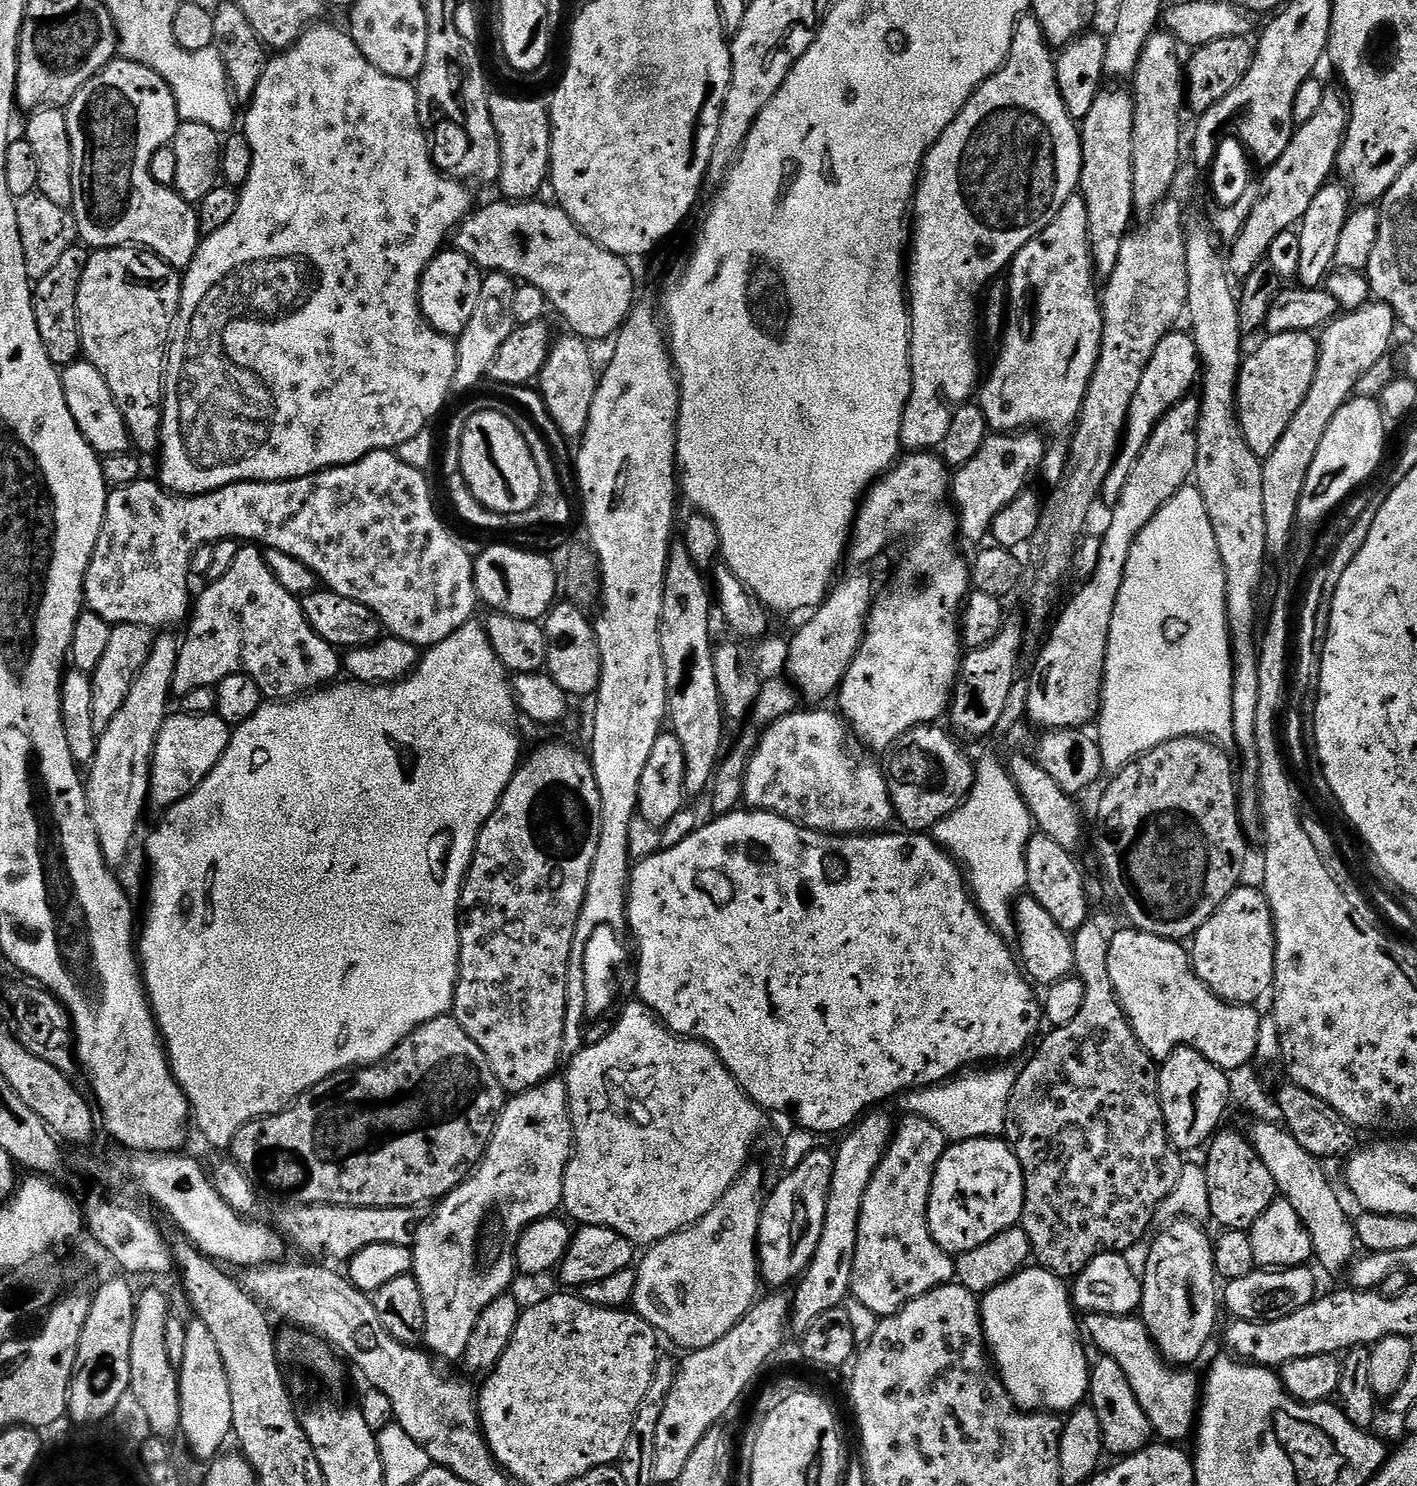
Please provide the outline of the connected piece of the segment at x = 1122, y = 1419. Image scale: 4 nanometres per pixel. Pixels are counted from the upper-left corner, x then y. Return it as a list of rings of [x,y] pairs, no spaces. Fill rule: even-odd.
[[[1100,1356],[1091,1365],[1088,1373],[1088,1396],[1090,1407],[1098,1414],[1098,1426],[1102,1426],[1102,1442],[1104,1451],[1109,1457],[1123,1458],[1141,1452],[1153,1443],[1154,1433],[1150,1426],[1150,1418],[1138,1406],[1138,1398],[1134,1398],[1134,1390],[1126,1373],[1114,1358]]]

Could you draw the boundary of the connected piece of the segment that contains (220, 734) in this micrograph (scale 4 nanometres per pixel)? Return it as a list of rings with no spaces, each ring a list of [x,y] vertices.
[[[215,714],[210,716],[169,715],[158,734],[152,755],[152,773],[148,798],[151,807],[167,810],[179,800],[185,800],[210,775],[223,758],[232,741],[232,728]]]

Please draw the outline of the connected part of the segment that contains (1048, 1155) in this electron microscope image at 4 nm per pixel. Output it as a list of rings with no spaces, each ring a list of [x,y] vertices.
[[[1095,922],[1084,924],[1072,936],[1072,949],[1076,963],[1074,972],[1084,984],[1082,1010],[1078,1010],[1078,1018],[1074,1018],[1074,1022],[1066,1022],[1066,1026],[1061,1028],[1052,1028],[1049,1036],[1041,1042],[1040,1049],[1033,1054],[1032,1061],[1025,1066],[1024,1072],[1022,1068],[1018,1076],[1020,1109],[1016,1112],[1015,1107],[1008,1107],[1004,1123],[1003,1139],[1012,1145],[1012,1152],[1018,1158],[1024,1175],[1024,1209],[1020,1215],[1019,1227],[1024,1228],[1030,1238],[1035,1263],[1061,1278],[1079,1276],[1082,1269],[1096,1256],[1101,1256],[1103,1252],[1131,1253],[1131,1248],[1147,1234],[1152,1219],[1157,1219],[1158,1209],[1164,1199],[1172,1193],[1174,1186],[1178,1186],[1178,1178],[1182,1178],[1182,1170],[1186,1163],[1185,1157],[1172,1147],[1172,1140],[1166,1130],[1160,1101],[1160,1074],[1157,1061],[1148,1056],[1146,1050],[1138,1042],[1114,990],[1110,986],[1108,941],[1109,937],[1106,932],[1104,936],[1103,930]]]

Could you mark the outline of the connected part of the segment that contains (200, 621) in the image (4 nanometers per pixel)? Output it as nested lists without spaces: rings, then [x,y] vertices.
[[[241,546],[238,550],[238,558],[234,558],[234,566],[230,566],[230,570],[226,570],[226,574],[222,574],[222,578],[211,581],[207,585],[209,588],[205,590],[201,596],[197,595],[194,600],[194,607],[190,612],[190,619],[187,621],[188,637],[183,637],[180,653],[178,654],[178,662],[174,670],[174,682],[172,683],[173,697],[182,698],[186,694],[190,694],[190,690],[198,690],[199,688],[210,688],[222,682],[222,678],[230,678],[230,674],[246,674],[250,678],[254,678],[254,682],[258,682],[258,686],[262,690],[265,698],[272,702],[287,702],[297,699],[309,692],[315,692],[325,686],[331,685],[337,679],[336,675],[342,672],[342,656],[337,649],[325,642],[314,629],[308,625],[304,617],[304,605],[297,597],[290,594],[290,590],[286,590],[286,586],[282,586],[282,582],[278,582],[278,578],[274,578],[274,574],[270,570],[270,566],[266,566],[263,551],[256,546]]]

